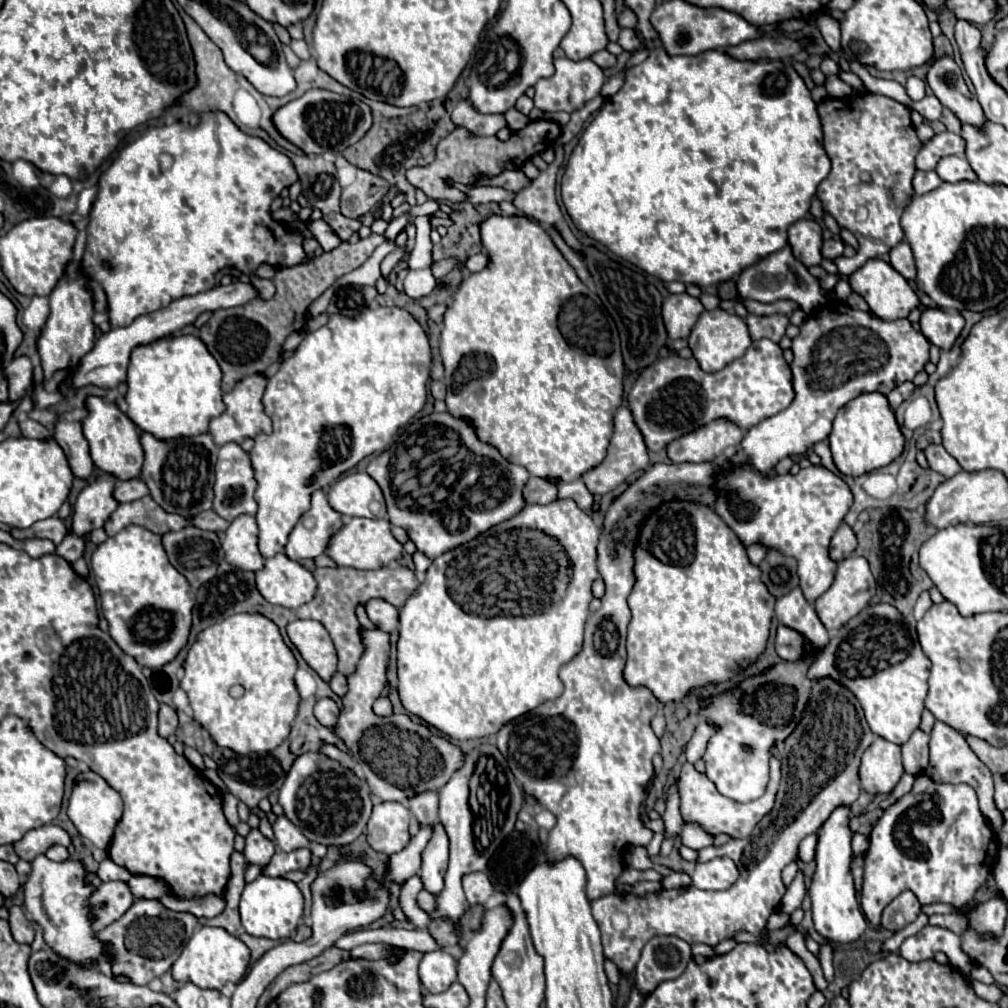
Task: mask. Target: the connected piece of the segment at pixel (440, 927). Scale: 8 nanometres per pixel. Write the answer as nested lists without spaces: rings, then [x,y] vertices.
[[[432,922],[428,926],[428,932],[446,950],[452,950],[458,944],[458,934],[454,934],[454,930],[450,930],[450,922]]]

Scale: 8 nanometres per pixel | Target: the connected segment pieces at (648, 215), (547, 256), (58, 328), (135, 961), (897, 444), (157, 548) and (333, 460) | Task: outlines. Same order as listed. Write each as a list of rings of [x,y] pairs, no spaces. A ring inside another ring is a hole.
[[[658,46],[642,64],[626,72],[622,88],[604,104],[604,108],[600,108],[596,118],[582,132],[582,138],[578,140],[562,176],[562,200],[574,224],[582,232],[606,244],[614,254],[630,260],[648,274],[658,276],[664,282],[680,280],[684,284],[710,286],[734,278],[744,268],[754,266],[754,262],[760,262],[768,254],[786,246],[788,226],[808,216],[818,182],[830,174],[830,158],[822,140],[822,120],[818,116],[816,102],[812,100],[800,74],[790,64],[782,64],[780,60],[742,62],[730,58],[726,50],[708,50],[698,56],[668,56],[666,50]]]
[[[492,214],[490,218],[486,218],[486,222],[482,222],[480,232],[482,232],[480,236],[482,246],[488,254],[488,266],[462,280],[458,290],[452,294],[452,304],[448,306],[444,314],[440,354],[444,360],[444,368],[446,368],[444,382],[448,386],[448,398],[446,398],[448,412],[458,418],[472,418],[474,420],[472,424],[476,426],[478,438],[482,442],[496,446],[506,460],[514,464],[522,464],[532,476],[548,478],[552,482],[560,482],[560,480],[572,482],[580,478],[586,470],[598,466],[604,460],[606,448],[612,436],[612,416],[614,416],[614,410],[622,404],[624,366],[620,358],[620,338],[618,338],[616,324],[604,312],[600,298],[580,282],[574,268],[568,264],[568,260],[562,256],[562,252],[552,242],[550,234],[538,222],[526,216]]]
[[[64,274],[50,294],[50,318],[46,320],[42,334],[38,338],[38,354],[42,360],[44,378],[50,378],[54,370],[74,370],[74,366],[78,366],[78,362],[94,346],[94,324],[92,324],[94,306],[92,296],[86,290],[84,282],[86,282],[84,276],[72,280]]]
[[[136,900],[128,912],[98,932],[98,940],[110,946],[110,966],[114,976],[126,976],[132,984],[148,984],[170,970],[184,944],[190,940],[198,918],[164,908],[158,900]]]
[[[872,392],[850,400],[840,408],[834,428],[828,436],[832,458],[836,468],[846,476],[862,476],[894,462],[904,450],[904,436],[896,424],[894,412],[888,406],[886,396]]]
[[[132,524],[96,548],[92,554],[92,570],[100,590],[102,614],[110,624],[114,642],[136,658],[140,666],[160,668],[174,660],[188,642],[196,598],[188,580],[168,562],[160,536]],[[158,612],[170,616],[168,626],[162,624]]]
[[[398,306],[366,308],[356,318],[332,314],[328,324],[310,332],[296,352],[284,360],[280,370],[268,380],[262,404],[272,418],[272,436],[256,436],[250,452],[256,472],[256,522],[260,528],[260,554],[274,558],[284,552],[290,530],[310,508],[310,494],[330,486],[338,476],[352,470],[362,458],[384,452],[400,426],[416,416],[426,402],[426,384],[430,378],[430,344],[416,318]]]

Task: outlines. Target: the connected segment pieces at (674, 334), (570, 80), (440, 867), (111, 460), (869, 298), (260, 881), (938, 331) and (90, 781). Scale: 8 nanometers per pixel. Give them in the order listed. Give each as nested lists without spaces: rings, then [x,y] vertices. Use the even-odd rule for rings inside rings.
[[[670,294],[662,306],[662,318],[670,338],[688,338],[704,306],[690,294]]]
[[[556,58],[554,60],[556,72],[550,78],[542,78],[534,88],[534,104],[536,108],[544,110],[544,112],[554,112],[554,110],[564,110],[564,112],[574,112],[578,108],[582,108],[582,104],[586,104],[588,100],[592,100],[594,96],[600,94],[602,84],[606,82],[604,72],[600,70],[600,66],[596,66],[592,60],[582,60],[582,62],[574,62],[570,58]]]
[[[436,824],[432,840],[422,852],[422,870],[420,870],[420,880],[424,888],[434,896],[438,896],[438,890],[442,890],[446,866],[448,866],[448,838],[442,824]]]
[[[88,398],[88,416],[82,422],[84,436],[90,444],[92,462],[106,474],[114,474],[118,480],[132,480],[138,478],[138,470],[142,470],[142,444],[138,442],[138,428],[136,424],[118,410],[116,404],[106,404],[102,398]]]
[[[870,258],[862,268],[858,268],[856,272],[852,272],[848,276],[848,282],[850,282],[852,290],[856,294],[860,294],[868,302],[870,310],[878,318],[882,318],[882,320],[906,318],[908,312],[918,306],[918,296],[914,294],[914,290],[910,288],[910,284],[888,262],[884,262],[880,258]]]
[[[258,876],[254,882],[246,884],[242,898],[240,898],[240,918],[242,926],[252,936],[264,936],[272,940],[288,940],[290,934],[296,930],[298,920],[302,916],[304,898],[298,886],[286,878],[270,878]]]
[[[924,308],[920,316],[922,334],[938,348],[950,350],[964,328],[960,314],[948,314],[940,308]]]
[[[86,772],[78,778],[76,786],[72,788],[70,802],[68,802],[68,816],[84,838],[88,838],[94,846],[106,850],[114,832],[114,826],[122,816],[122,798],[114,788],[108,786],[104,778],[100,778],[94,772]]]

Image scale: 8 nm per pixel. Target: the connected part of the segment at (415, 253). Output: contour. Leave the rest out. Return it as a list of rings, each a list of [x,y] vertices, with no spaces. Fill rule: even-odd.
[[[438,210],[434,214],[424,214],[424,216],[414,218],[416,246],[408,258],[410,268],[430,268],[430,264],[432,264],[432,242],[430,242],[432,224],[430,224],[430,220],[434,217],[448,218],[449,215]]]

